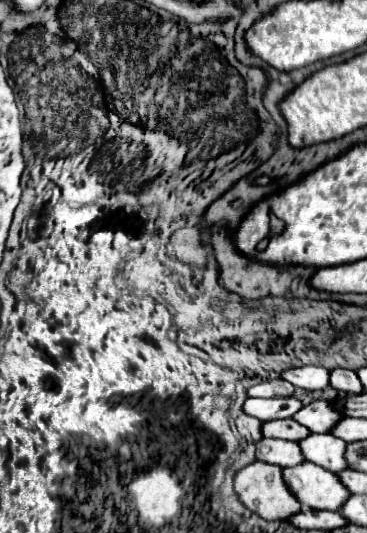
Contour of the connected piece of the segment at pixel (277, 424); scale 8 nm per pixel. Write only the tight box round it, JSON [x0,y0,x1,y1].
[262,419,310,441]

